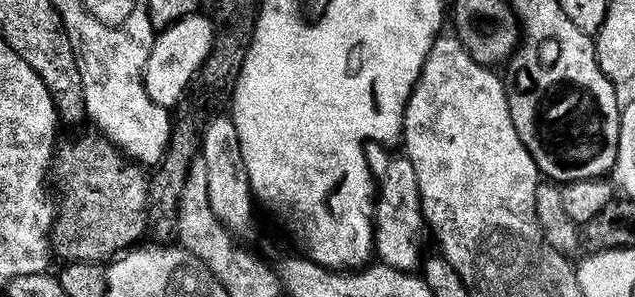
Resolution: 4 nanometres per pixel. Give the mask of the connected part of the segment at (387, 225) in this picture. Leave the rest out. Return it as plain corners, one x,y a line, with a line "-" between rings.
368,142
364,146
367,166
377,182
377,198
375,201
375,234
374,252
377,259
396,271
415,271
422,262
422,234
418,230
421,225
419,212
422,208
417,173
405,155
392,156
385,145
379,142

